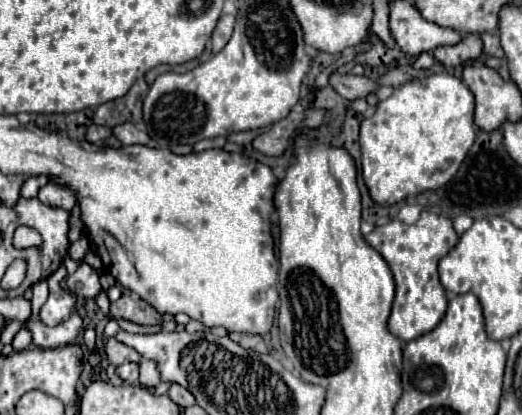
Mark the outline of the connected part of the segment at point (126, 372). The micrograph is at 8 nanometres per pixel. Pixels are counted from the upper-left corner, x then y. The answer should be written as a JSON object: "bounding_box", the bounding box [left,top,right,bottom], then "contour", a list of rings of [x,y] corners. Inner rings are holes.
{"bounding_box":[115,362,139,384],"contour":[[[135,362],[121,364],[121,366],[117,366],[115,372],[117,372],[117,376],[119,376],[123,382],[127,382],[127,384],[135,384],[137,378],[139,378],[139,366],[137,366]]]}

